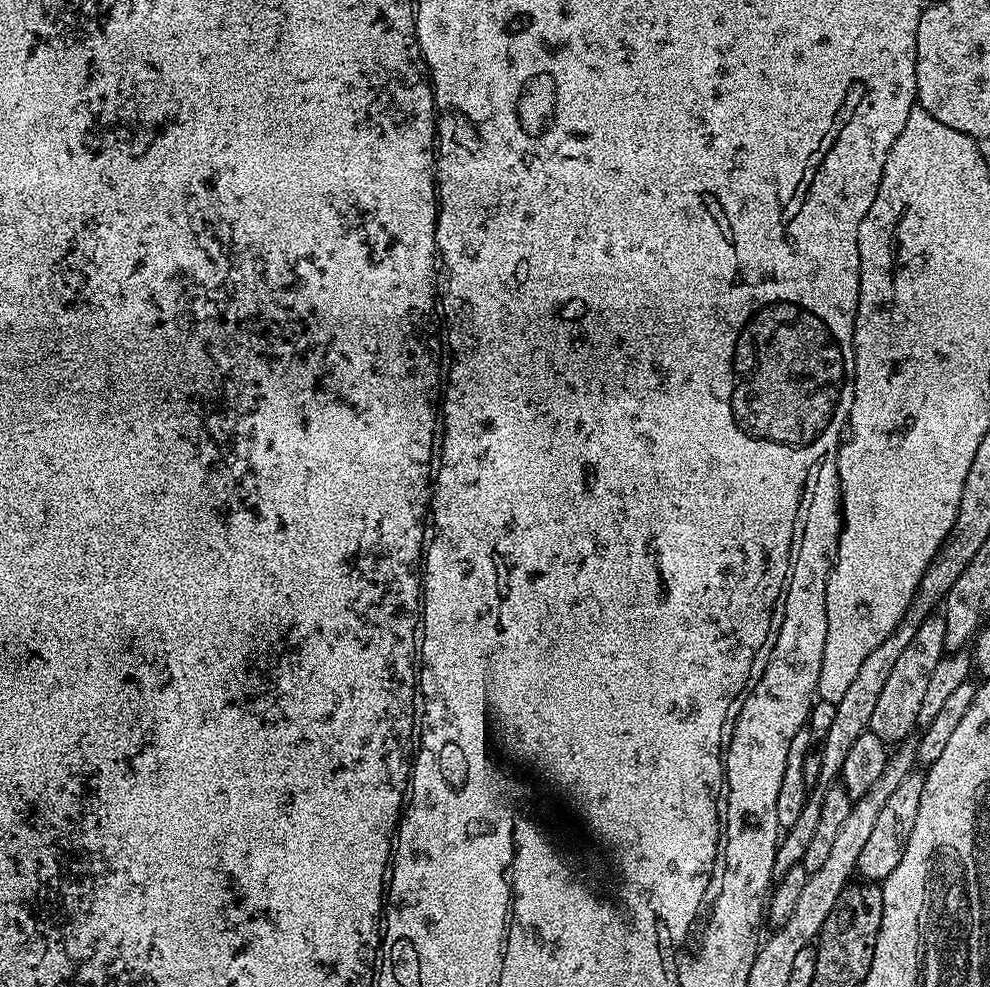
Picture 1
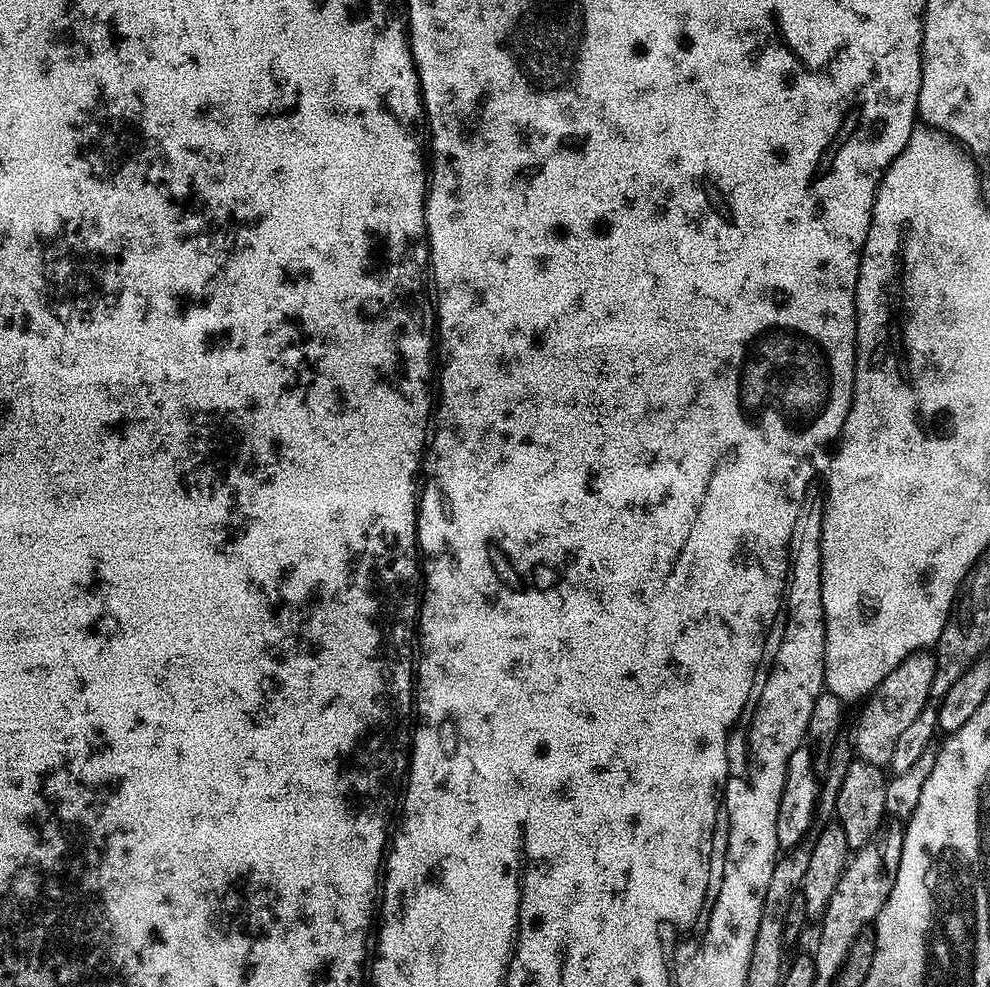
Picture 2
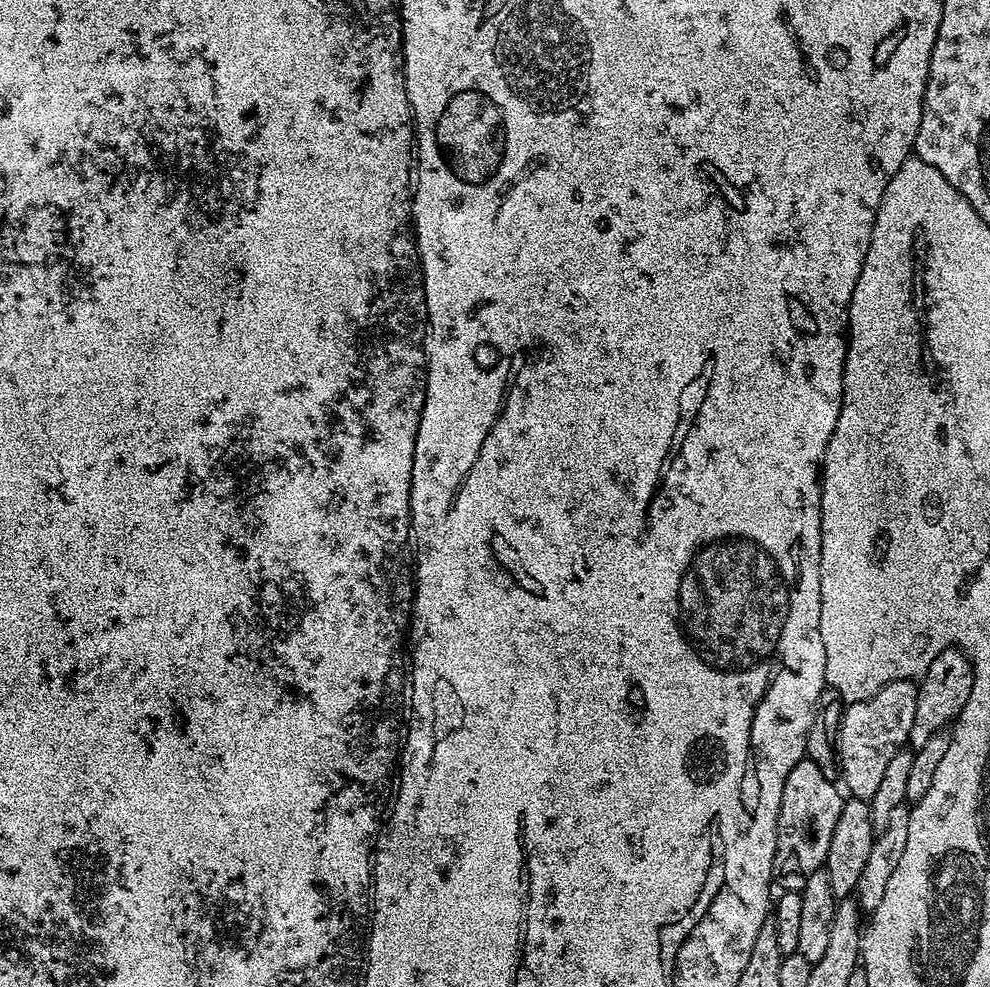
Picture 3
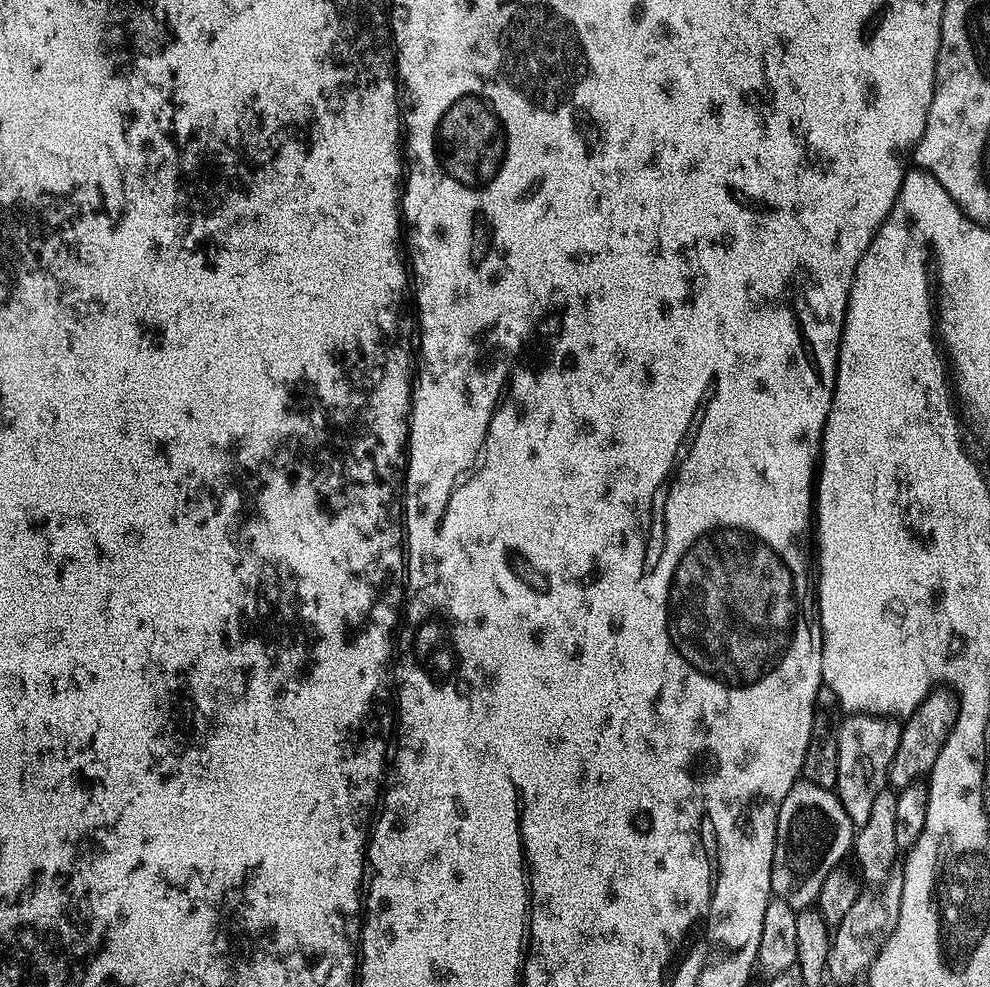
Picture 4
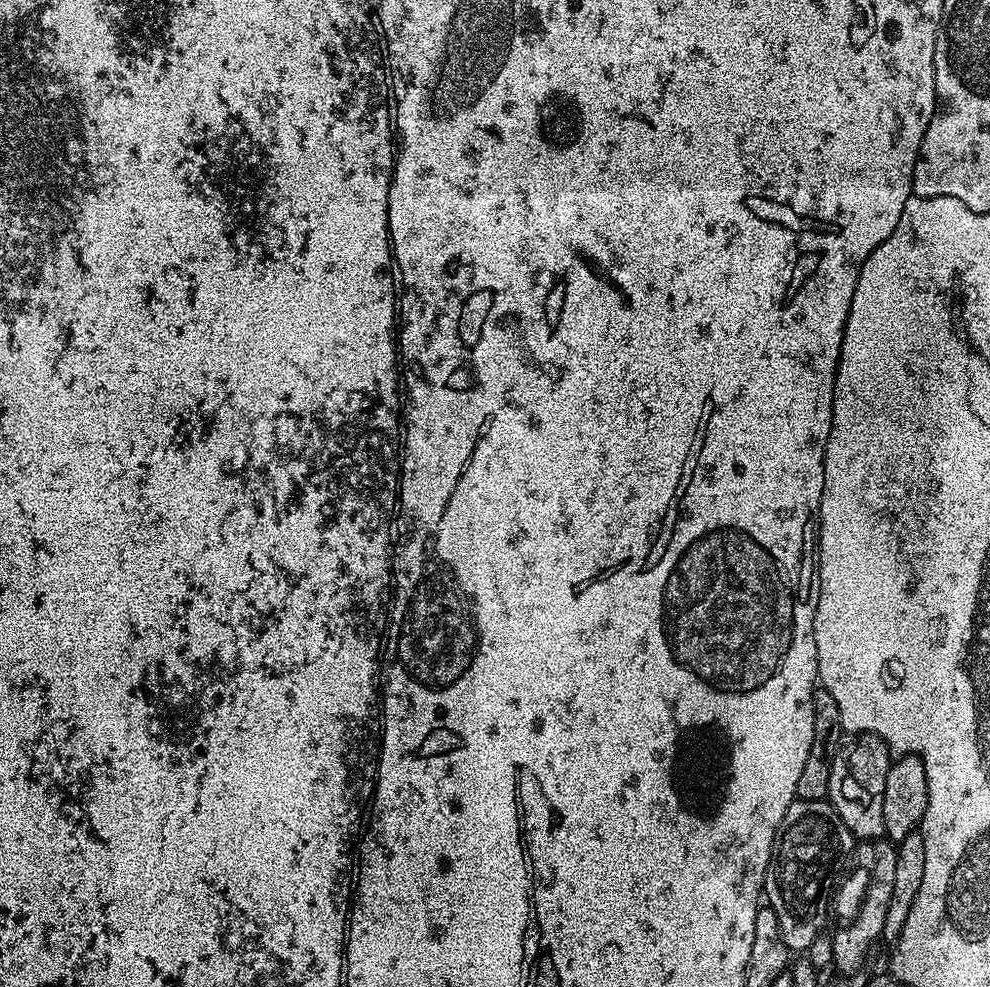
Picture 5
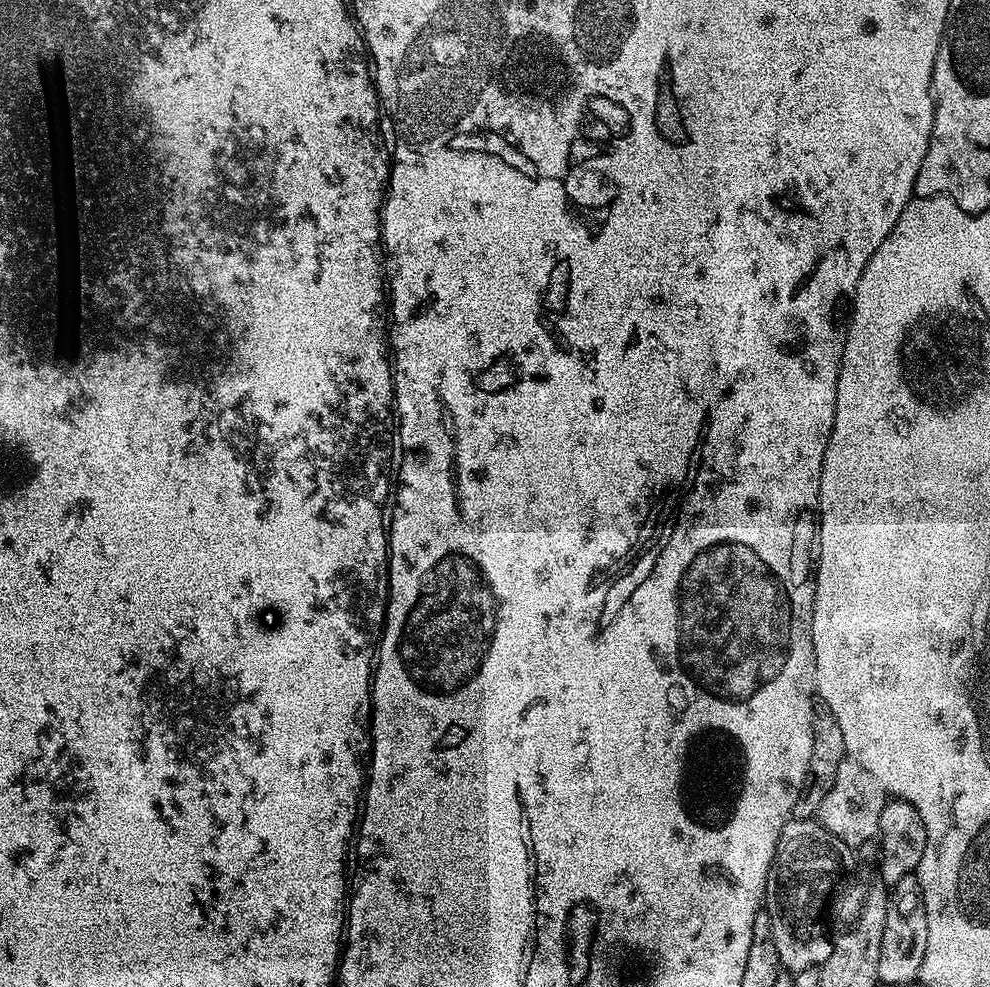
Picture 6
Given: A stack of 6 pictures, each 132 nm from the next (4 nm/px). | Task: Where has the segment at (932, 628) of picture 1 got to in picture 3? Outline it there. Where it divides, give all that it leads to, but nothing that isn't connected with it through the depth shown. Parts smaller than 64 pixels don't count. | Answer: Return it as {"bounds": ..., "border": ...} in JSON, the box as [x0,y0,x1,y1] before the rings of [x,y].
{"bounds":[838,678,917,801],"border":[[[893,678],[889,684],[882,686],[878,694],[874,694],[869,700],[851,701],[843,709],[838,721],[838,772],[844,776],[843,787],[849,788],[851,795],[857,800],[871,801],[872,795],[878,790],[882,777],[886,771],[886,765],[890,758],[894,758],[896,752],[901,751],[908,744],[910,726],[914,726],[914,710],[916,709],[917,685],[908,678]]]}

